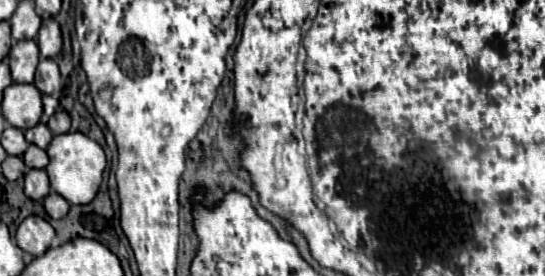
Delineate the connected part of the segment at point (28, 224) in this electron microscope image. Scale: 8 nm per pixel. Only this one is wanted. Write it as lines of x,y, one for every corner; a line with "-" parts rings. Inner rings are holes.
35,215
27,217
17,229
17,245
25,253
31,253
33,257
43,255
49,249
53,237
55,237
53,227
45,219

